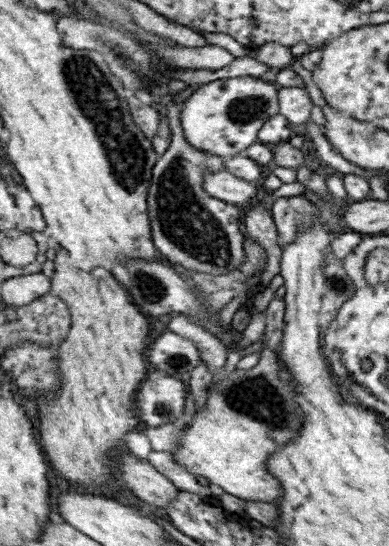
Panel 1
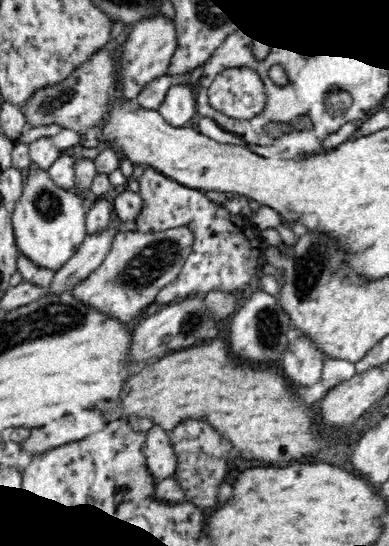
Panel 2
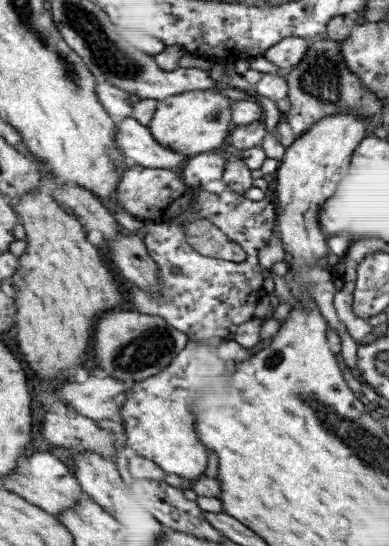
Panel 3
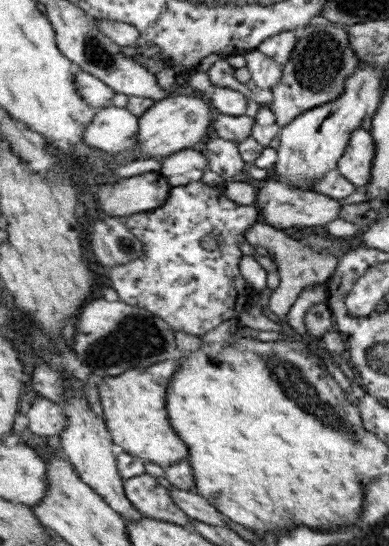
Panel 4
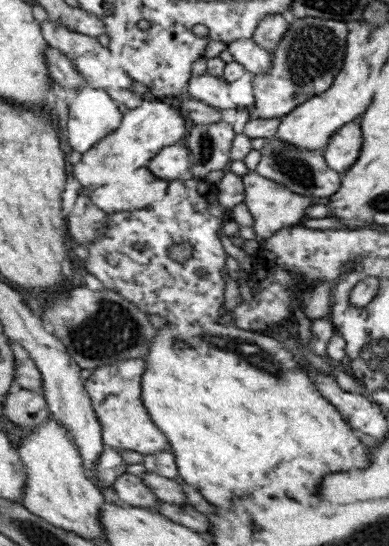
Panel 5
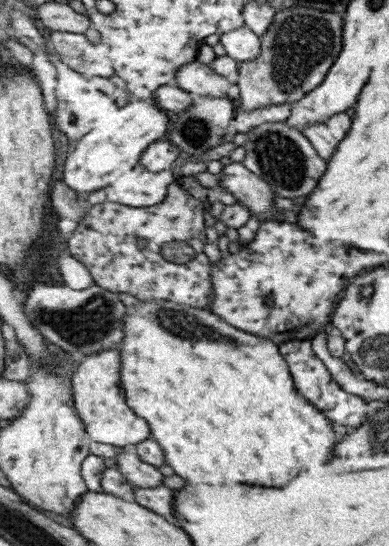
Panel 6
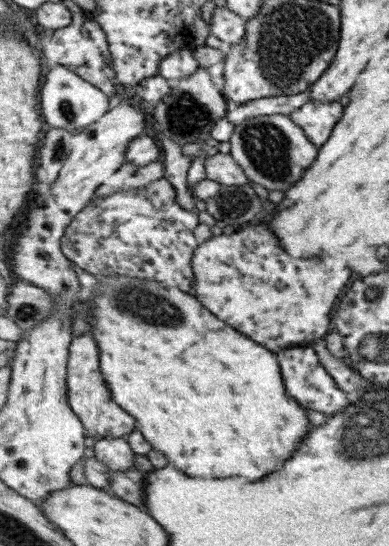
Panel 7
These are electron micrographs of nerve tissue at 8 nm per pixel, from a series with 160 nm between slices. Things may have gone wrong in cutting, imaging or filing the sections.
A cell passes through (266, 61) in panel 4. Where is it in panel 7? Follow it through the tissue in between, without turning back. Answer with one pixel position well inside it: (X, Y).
(225, 24)

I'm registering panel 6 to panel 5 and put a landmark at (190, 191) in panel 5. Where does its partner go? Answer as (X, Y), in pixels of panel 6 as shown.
(190, 191)

